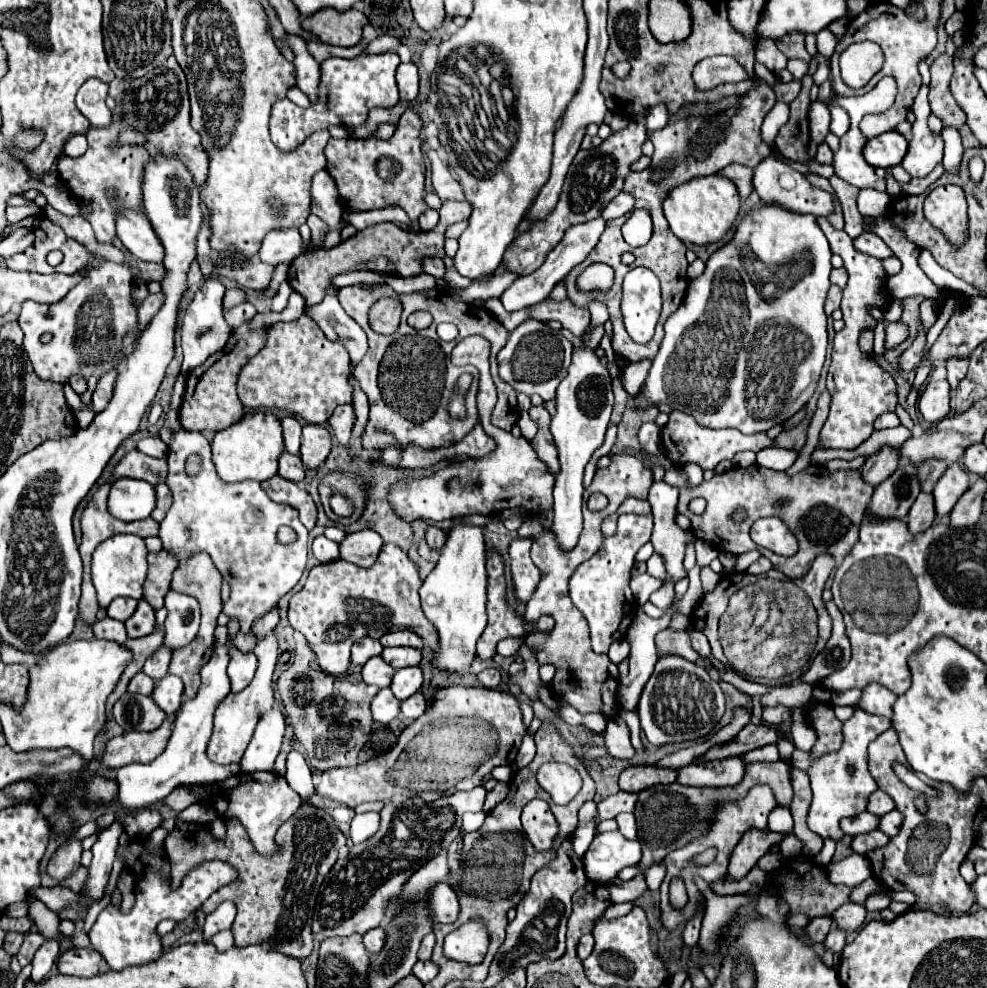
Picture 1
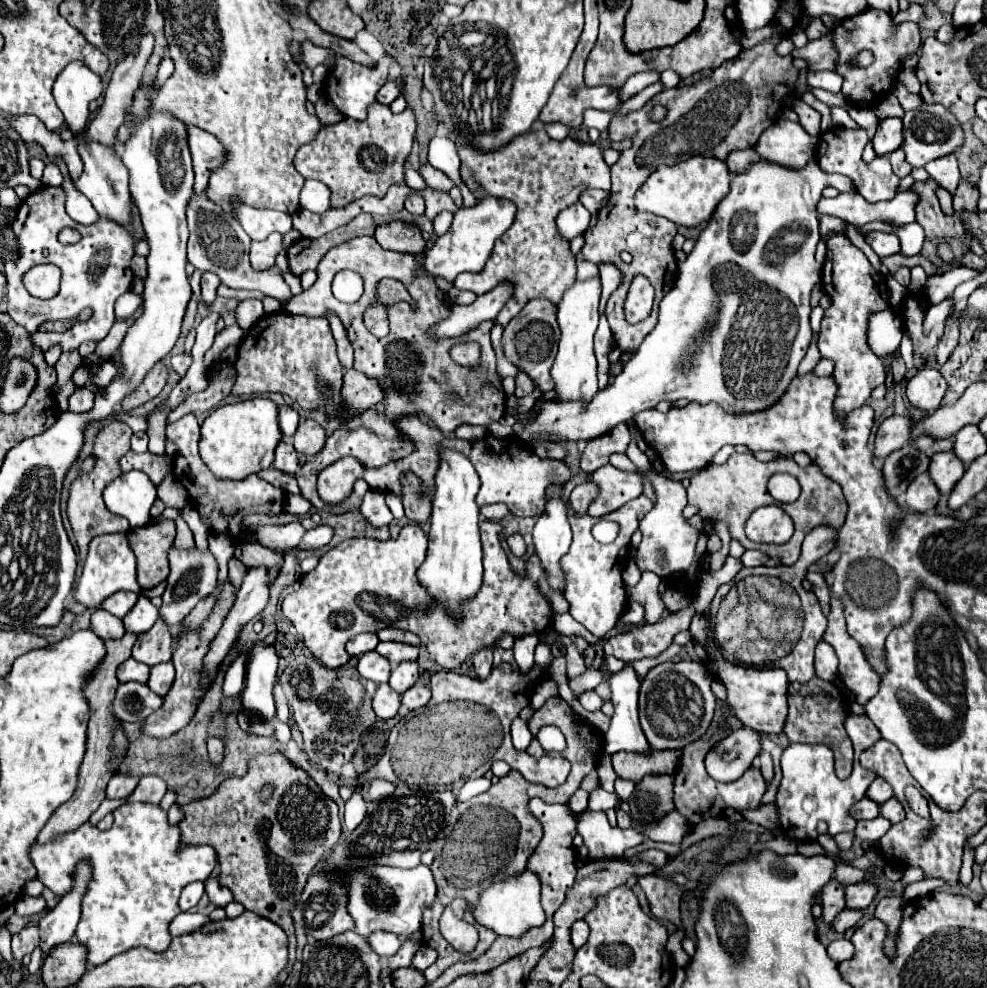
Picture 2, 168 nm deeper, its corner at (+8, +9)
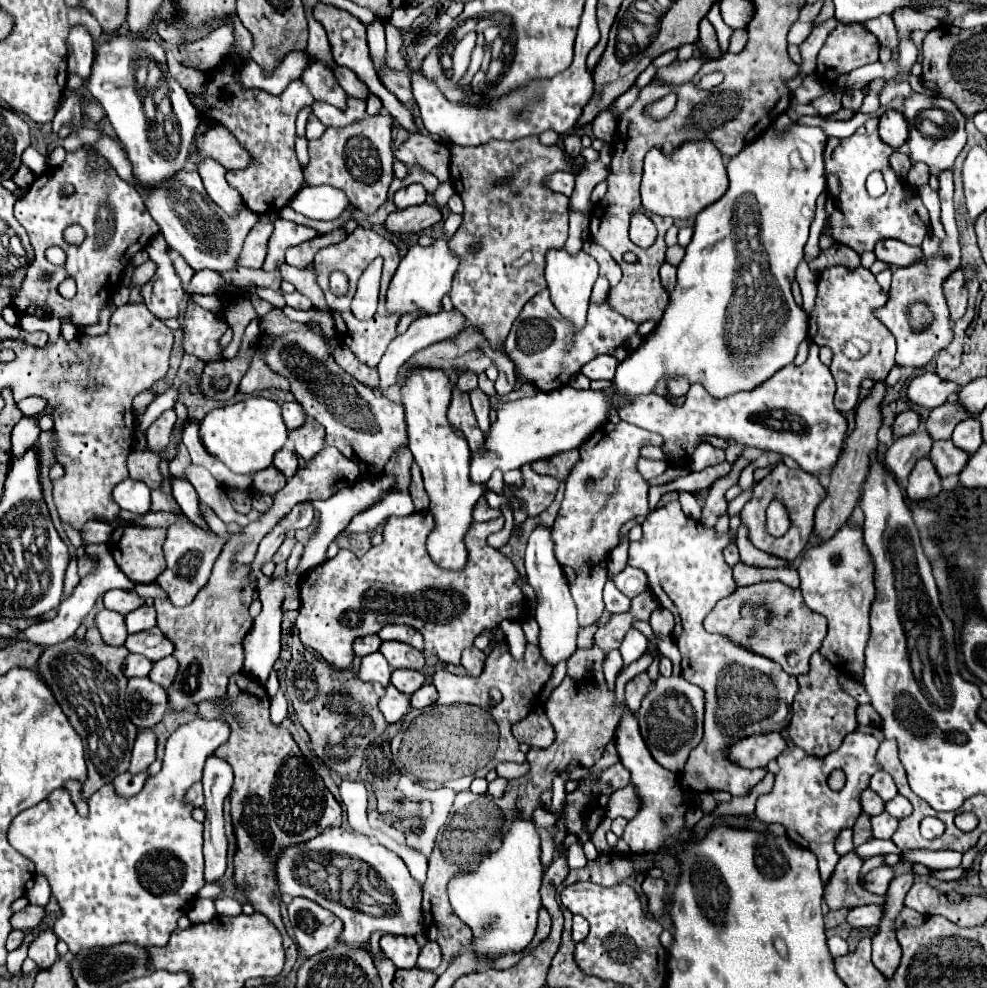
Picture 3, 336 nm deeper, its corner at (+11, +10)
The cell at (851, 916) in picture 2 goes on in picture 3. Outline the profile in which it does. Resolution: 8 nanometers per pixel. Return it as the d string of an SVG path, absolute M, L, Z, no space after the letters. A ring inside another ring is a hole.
M862 905L862 907L854 907L848 913L848 923L856 929L866 929L866 927L880 927L884 909L880 905Z

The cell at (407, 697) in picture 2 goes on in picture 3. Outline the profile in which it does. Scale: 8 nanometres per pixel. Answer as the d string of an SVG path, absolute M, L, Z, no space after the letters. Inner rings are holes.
M424 685L424 687L420 687L420 691L416 691L412 695L412 707L414 709L424 709L428 705L434 705L436 699L438 699L436 687L434 685Z

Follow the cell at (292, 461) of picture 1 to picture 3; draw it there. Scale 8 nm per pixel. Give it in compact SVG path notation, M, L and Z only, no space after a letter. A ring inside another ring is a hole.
M280 449L274 455L274 467L278 471L282 471L286 479L290 479L296 473L296 469L298 469L298 457L292 451L288 451L288 449Z

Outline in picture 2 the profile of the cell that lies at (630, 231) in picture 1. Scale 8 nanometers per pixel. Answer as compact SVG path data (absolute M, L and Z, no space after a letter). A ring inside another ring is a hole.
M695 156L691 160L681 162L679 166L663 166L657 168L647 182L635 194L635 208L639 212L651 212L655 216L663 216L677 226L699 226L711 220L719 202L729 194L731 174L721 160Z

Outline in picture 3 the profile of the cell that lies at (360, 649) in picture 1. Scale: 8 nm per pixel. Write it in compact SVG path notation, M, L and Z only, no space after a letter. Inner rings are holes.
M368 635L368 637L360 637L356 639L354 643L354 651L358 657L364 657L364 655L370 655L370 653L376 653L382 645L382 639L378 635Z

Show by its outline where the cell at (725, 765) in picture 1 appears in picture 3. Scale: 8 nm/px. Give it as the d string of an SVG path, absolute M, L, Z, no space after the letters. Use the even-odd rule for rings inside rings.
M760 733L750 735L728 749L728 755L734 763L754 769L766 767L772 759L778 759L788 749L786 739L780 733Z

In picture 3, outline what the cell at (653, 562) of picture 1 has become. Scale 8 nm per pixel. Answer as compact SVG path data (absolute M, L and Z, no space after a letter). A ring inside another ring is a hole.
M630 629L622 641L622 647L620 647L620 653L622 653L622 659L624 659L624 667L630 665L632 661L636 661L638 657L644 655L644 651L648 649L648 639L636 631L636 629Z

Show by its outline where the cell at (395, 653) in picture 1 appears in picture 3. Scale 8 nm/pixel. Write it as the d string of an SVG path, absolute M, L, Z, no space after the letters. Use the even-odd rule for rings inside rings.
M384 641L380 647L380 653L386 657L392 669L416 669L422 671L424 667L424 655L422 651L400 643L400 641Z

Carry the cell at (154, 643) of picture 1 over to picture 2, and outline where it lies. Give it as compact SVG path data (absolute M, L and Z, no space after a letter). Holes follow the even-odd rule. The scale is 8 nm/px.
M125 634L123 638L117 640L107 640L107 656L103 660L103 668L99 668L99 672L95 672L95 676L91 678L91 682L87 684L87 698L89 698L89 728L87 728L87 752L85 752L85 760L79 768L79 780L77 780L77 788L71 796L71 800L63 802L53 816L47 820L47 824L43 826L43 830L37 836L39 844L47 844L51 842L55 836L67 834L67 832L75 832L81 824L85 824L89 820L89 816L99 808L99 804L105 800L105 788L107 782L111 780L113 772L117 770L117 766L123 762L123 756L127 752L129 740L125 736L125 732L121 730L121 722L115 718L115 714L111 712L111 700L115 696L115 688L119 686L117 682L117 668L131 658L131 648L137 640L137 634Z

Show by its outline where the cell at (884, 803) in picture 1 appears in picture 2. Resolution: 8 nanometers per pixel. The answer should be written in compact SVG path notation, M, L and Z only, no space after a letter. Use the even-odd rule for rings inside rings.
M875 778L867 790L867 798L871 798L873 802L877 804L883 804L887 798L893 798L893 788L881 780L881 778Z

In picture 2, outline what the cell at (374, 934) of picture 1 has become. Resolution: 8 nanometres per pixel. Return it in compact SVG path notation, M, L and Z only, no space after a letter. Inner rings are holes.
M371 932L367 936L367 942L379 956L393 956L399 950L399 938L391 932Z

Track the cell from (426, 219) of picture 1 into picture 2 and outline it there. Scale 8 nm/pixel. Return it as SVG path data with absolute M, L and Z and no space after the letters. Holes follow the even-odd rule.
M413 194L413 196L409 196L409 198L405 200L405 208L407 208L407 212L411 212L413 216L423 216L423 214L425 214L425 200L423 200L421 196Z

